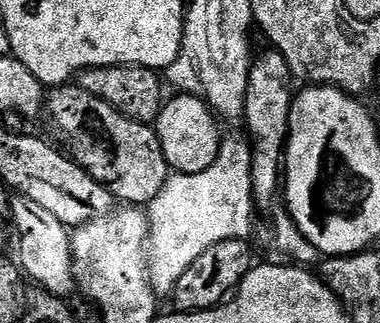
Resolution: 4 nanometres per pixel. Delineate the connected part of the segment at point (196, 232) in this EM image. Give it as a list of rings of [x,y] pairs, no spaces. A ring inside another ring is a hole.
[[[244,136],[220,142],[217,157],[201,173],[170,174],[169,182],[147,207],[149,215],[149,280],[159,297],[172,294],[179,275],[204,250],[231,238],[246,240],[253,229],[252,148]]]

